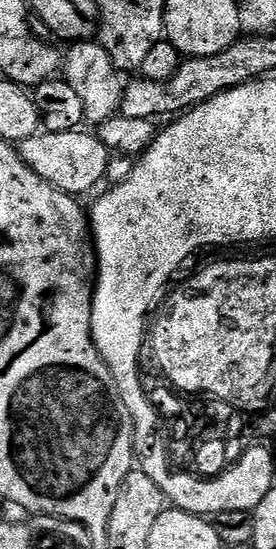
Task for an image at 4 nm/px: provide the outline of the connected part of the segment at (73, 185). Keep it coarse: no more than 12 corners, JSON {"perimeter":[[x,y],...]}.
{"perimeter":[[42,131],[23,162],[68,196],[104,181],[111,155],[92,132]]}

